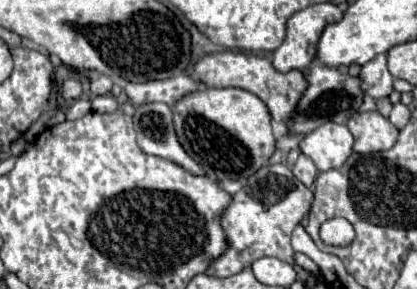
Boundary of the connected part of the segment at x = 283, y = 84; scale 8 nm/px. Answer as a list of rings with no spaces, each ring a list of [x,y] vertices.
[[[221,50],[215,54],[205,54],[201,56],[195,64],[193,70],[185,70],[193,80],[203,82],[205,86],[235,86],[253,92],[259,96],[265,106],[269,108],[273,135],[277,140],[283,136],[293,138],[293,134],[287,128],[287,122],[293,117],[293,106],[297,106],[297,98],[301,98],[305,90],[305,78],[299,70],[289,70],[289,72],[277,72],[271,64],[269,58],[265,56],[255,56],[255,54],[245,54],[245,52],[229,52]]]

